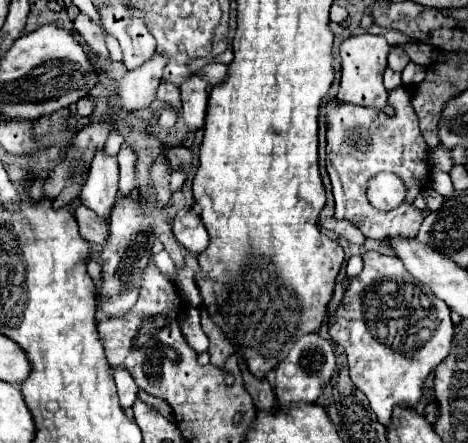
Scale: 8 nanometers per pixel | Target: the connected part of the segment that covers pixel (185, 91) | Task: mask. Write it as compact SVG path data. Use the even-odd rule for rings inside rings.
M194 76L194 80L190 80L190 84L182 84L180 94L182 94L182 122L190 130L204 126L206 110L208 110L206 84L202 84L202 80L198 80L198 76Z

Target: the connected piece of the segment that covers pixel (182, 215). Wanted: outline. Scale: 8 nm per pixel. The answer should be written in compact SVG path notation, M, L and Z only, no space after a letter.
M180 210L172 222L172 232L176 240L192 254L200 254L208 246L208 232L196 210Z

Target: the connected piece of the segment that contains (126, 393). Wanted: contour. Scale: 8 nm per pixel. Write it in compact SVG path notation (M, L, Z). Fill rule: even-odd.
M116 370L114 372L114 382L116 382L116 388L118 388L120 406L124 410L130 408L134 404L134 400L136 400L136 394L138 394L138 388L136 388L132 376L126 370Z

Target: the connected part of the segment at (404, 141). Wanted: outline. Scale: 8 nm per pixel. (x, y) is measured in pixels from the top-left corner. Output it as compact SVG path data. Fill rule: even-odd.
M404 86L392 90L388 96L388 106L394 110L392 116L376 108L346 104L338 100L330 100L326 106L326 170L332 180L332 192L336 202L334 218L352 222L366 238L374 238L380 242L396 236L416 236L424 216L418 208L412 206L412 200L420 194L422 186L428 184L430 178L428 146L418 130L418 116L410 104L410 92ZM378 172L392 172L400 176L406 186L404 202L390 212L376 210L366 198L368 182Z

